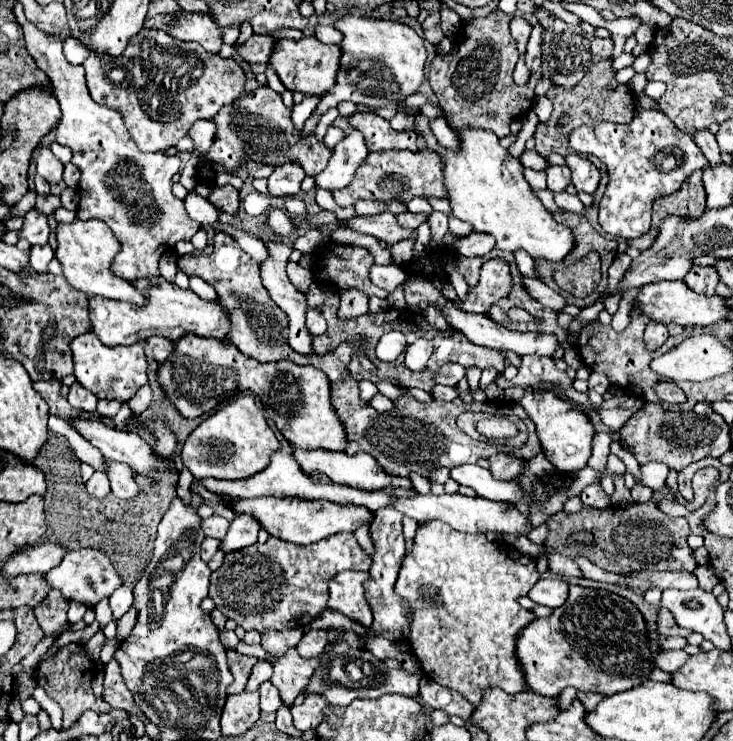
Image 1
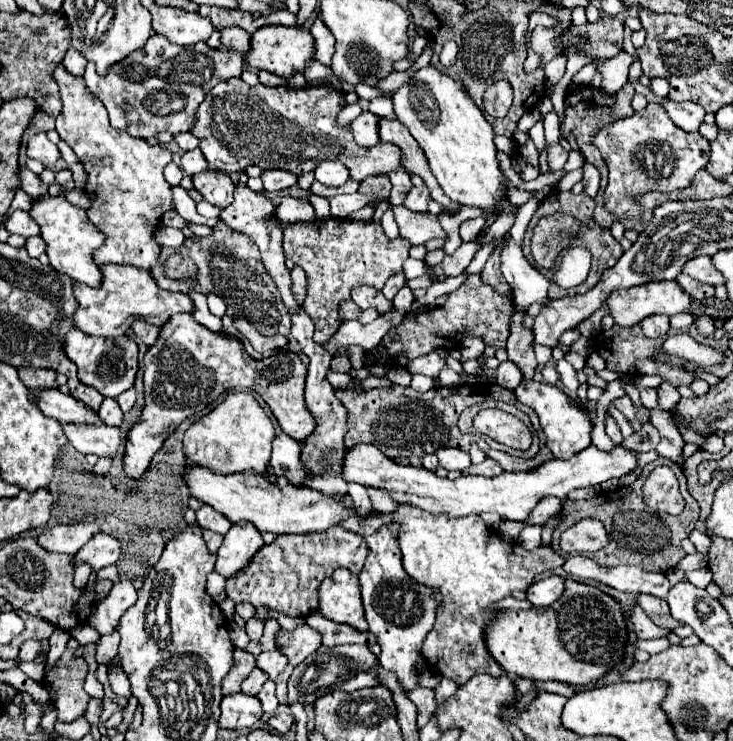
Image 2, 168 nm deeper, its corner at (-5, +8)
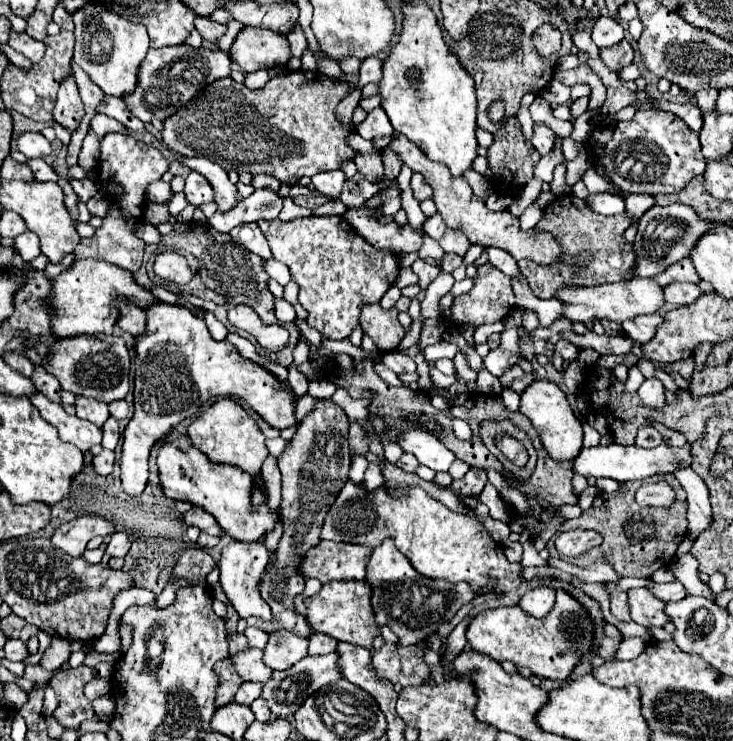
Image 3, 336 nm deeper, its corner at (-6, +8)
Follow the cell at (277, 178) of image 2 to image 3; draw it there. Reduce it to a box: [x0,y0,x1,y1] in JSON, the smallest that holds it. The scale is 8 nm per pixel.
[252,174,280,190]

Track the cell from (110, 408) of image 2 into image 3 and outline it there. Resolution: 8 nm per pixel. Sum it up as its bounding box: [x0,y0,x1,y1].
[102,416,120,450]

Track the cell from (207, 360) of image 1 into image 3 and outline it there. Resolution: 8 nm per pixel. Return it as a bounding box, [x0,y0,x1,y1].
[120,304,296,496]

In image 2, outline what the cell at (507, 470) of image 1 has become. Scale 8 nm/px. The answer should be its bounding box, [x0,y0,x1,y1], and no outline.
[463,458,503,476]

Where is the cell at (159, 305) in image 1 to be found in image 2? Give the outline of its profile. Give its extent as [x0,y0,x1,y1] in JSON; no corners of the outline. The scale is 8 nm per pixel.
[73,264,195,338]

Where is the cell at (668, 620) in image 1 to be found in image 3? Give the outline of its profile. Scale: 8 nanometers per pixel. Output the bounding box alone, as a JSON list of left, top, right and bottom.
[628,588,670,628]

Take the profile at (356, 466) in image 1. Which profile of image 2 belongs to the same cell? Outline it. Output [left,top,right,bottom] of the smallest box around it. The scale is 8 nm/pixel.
[343,444,637,522]

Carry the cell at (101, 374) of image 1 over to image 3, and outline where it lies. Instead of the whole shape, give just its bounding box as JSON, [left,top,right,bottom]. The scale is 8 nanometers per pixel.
[46,336,130,402]

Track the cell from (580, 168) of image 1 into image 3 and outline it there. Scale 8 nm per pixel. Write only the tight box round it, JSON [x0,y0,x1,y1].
[586,194,626,216]

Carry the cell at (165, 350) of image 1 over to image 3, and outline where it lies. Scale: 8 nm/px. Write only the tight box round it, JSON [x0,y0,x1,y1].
[118,308,146,336]

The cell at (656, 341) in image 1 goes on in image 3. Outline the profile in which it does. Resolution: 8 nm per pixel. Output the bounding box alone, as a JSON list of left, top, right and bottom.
[622,314,662,344]

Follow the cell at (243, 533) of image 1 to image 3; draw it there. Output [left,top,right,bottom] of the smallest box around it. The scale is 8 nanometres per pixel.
[218,540,274,622]

